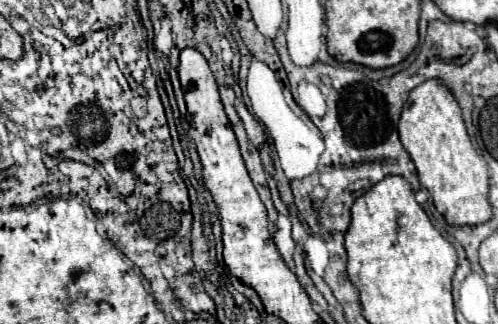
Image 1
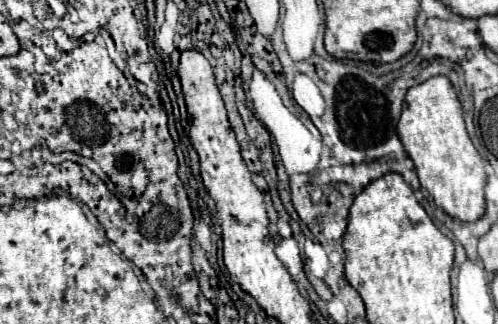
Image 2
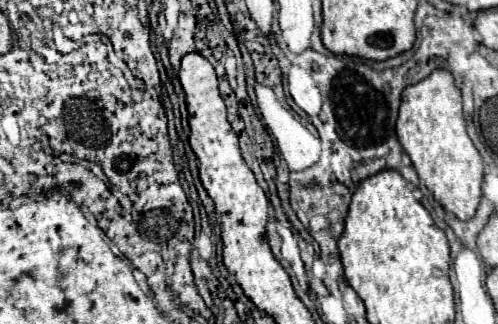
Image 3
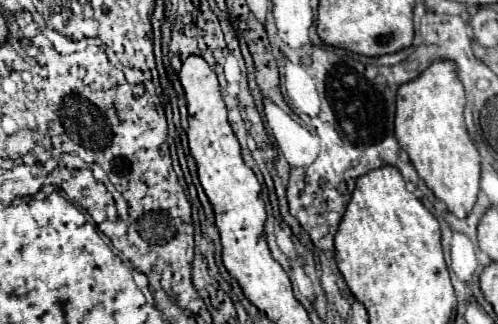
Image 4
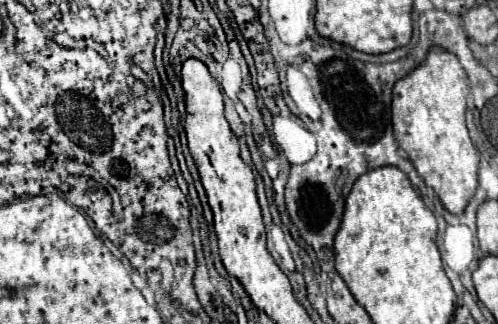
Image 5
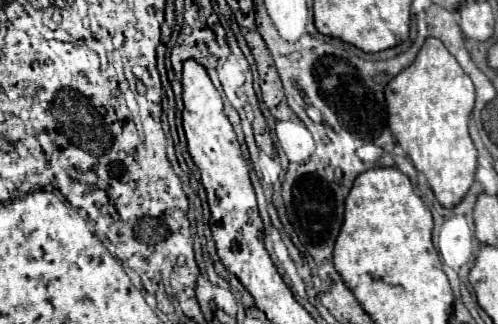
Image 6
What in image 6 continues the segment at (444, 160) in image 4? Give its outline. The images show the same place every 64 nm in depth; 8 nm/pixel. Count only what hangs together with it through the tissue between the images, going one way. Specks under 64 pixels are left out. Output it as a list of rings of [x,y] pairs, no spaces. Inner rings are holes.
[[[428,38],[418,52],[412,66],[402,70],[386,88],[386,102],[388,102],[388,126],[396,138],[396,142],[402,146],[402,150],[408,154],[412,164],[418,172],[422,172],[436,196],[436,200],[452,210],[458,206],[464,196],[468,194],[470,186],[474,184],[476,174],[476,148],[472,144],[472,138],[468,134],[468,116],[474,108],[474,84],[468,78],[468,74],[460,68],[456,58],[446,50],[446,46],[436,40]]]

